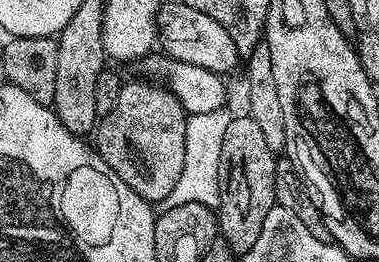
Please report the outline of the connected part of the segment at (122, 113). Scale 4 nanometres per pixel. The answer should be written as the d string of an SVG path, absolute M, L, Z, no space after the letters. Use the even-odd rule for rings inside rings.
M151 79L128 80L121 87L121 95L117 95L117 103L113 103L113 111L100 117L94 130L94 148L105 159L112 174L124 181L128 189L152 203L166 202L169 191L177 187L177 179L181 179L181 167L185 167L185 127L188 113L181 103L167 90L166 85Z

